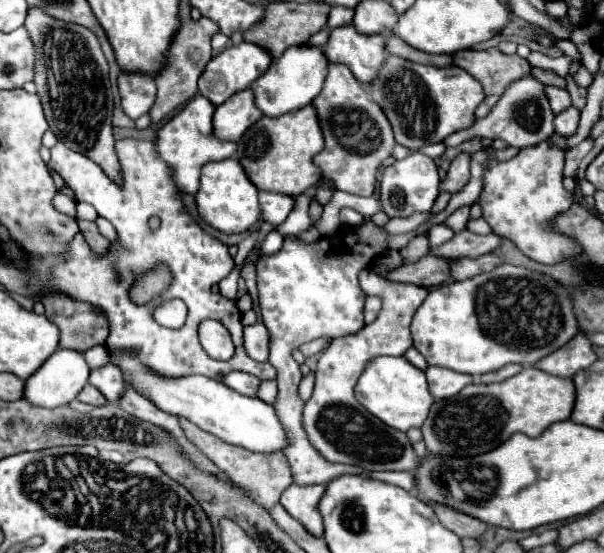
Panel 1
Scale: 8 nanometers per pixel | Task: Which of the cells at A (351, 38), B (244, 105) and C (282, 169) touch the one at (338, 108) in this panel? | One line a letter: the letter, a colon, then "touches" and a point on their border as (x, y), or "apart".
A: touches (350, 71)
B: apart
C: touches (323, 141)

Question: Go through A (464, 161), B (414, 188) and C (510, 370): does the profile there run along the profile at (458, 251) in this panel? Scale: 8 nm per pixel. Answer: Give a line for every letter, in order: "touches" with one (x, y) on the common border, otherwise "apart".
A: apart
B: apart
C: apart

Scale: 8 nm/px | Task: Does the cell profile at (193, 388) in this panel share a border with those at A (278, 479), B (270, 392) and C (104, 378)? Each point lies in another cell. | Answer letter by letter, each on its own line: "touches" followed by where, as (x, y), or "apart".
A: touches (226, 441)
B: touches (264, 401)
C: touches (119, 368)

